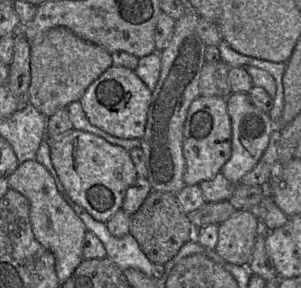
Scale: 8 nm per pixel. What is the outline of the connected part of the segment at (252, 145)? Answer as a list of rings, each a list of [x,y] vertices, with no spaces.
[[[231,93],[226,102],[231,119],[232,151],[220,173],[232,184],[239,185],[243,176],[261,160],[270,136],[277,130],[277,123],[270,119],[268,113],[253,105],[247,93]]]

